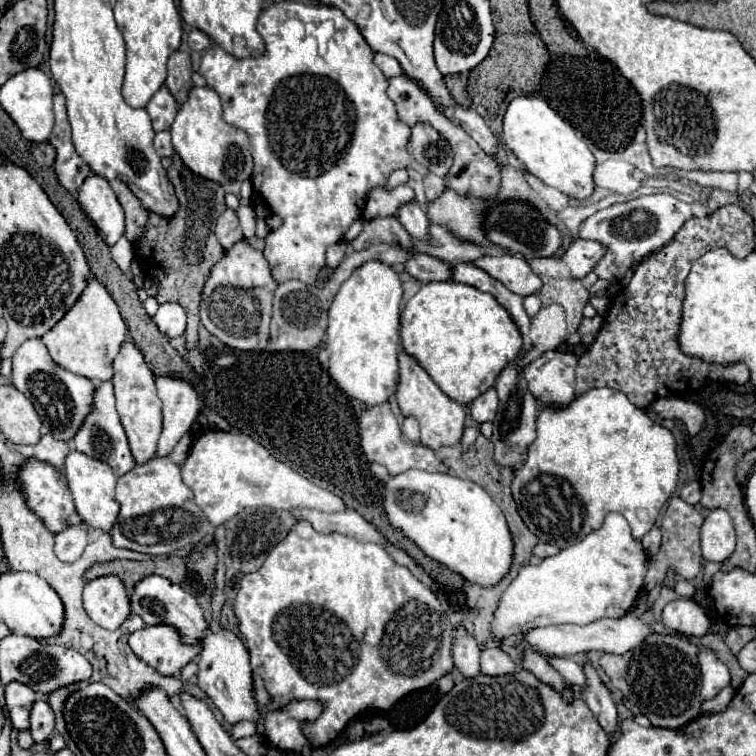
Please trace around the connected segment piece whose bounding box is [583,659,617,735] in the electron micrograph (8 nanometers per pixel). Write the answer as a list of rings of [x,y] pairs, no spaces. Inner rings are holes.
[[[589,659],[583,665],[583,673],[587,677],[587,683],[585,683],[585,701],[587,701],[587,707],[593,711],[593,715],[601,723],[601,727],[611,735],[617,729],[617,709],[615,709],[611,691],[601,681],[597,669],[591,665]]]

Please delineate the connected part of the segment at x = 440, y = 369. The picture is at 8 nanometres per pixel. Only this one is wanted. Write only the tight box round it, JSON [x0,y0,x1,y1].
[401,281,523,405]

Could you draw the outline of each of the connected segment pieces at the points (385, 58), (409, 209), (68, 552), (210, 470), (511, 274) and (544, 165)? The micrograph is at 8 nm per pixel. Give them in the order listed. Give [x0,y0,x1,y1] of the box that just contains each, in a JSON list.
[[373,53,405,77],[399,203,429,241],[55,523,87,563],[181,428,347,525],[475,255,543,297],[503,97,596,207]]

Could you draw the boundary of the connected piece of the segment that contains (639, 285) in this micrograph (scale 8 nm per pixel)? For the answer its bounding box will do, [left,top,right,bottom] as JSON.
[577,205,753,409]

